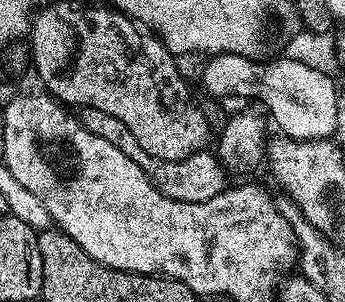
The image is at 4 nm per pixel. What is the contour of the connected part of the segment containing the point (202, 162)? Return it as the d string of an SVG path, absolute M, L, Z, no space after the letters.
M86 106L79 111L78 117L86 129L94 132L94 136L102 136L102 140L110 140L110 144L114 144L119 150L126 152L126 156L130 156L130 160L134 160L134 164L138 164L146 171L152 183L175 202L214 200L214 196L218 196L226 189L226 182L224 182L226 171L220 165L215 153L209 152L207 149L200 150L197 154L192 154L189 158L183 158L177 162L163 162L150 156L150 152L146 152L146 148L142 148L142 144L138 144L138 140L134 140L134 132L130 132L130 128L126 128L126 124L122 124L122 120L117 120L107 112L102 112L93 106Z

